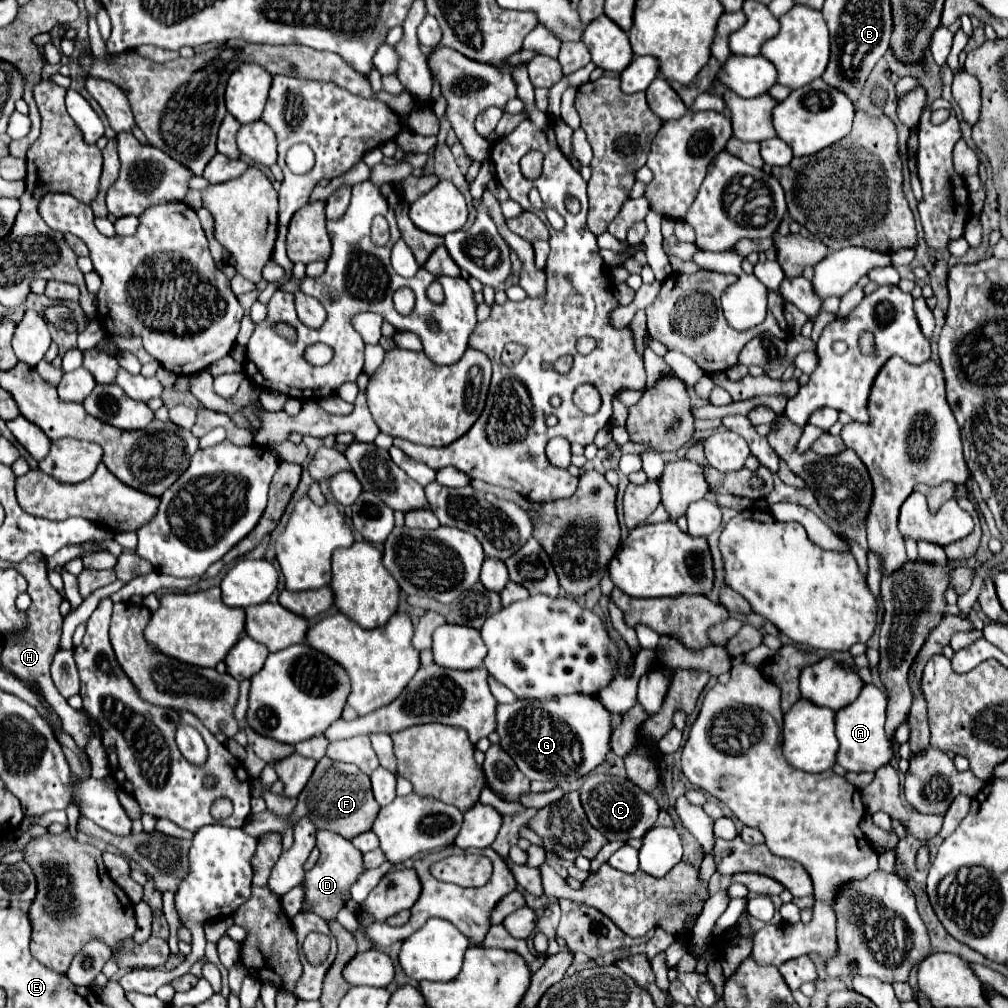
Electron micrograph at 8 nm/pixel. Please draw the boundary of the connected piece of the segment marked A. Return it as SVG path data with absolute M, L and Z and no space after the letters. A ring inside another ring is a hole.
M864 685L858 699L848 707L836 713L836 737L840 741L840 749L836 753L836 763L846 771L876 771L878 767L890 763L894 749L884 733L884 717L886 717L886 695L874 685Z

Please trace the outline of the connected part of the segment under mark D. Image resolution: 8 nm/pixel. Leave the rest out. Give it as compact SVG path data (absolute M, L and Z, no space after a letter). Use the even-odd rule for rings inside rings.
M318 831L316 839L318 839L316 847L320 849L320 859L310 871L306 871L306 879L304 879L306 893L304 893L302 909L320 915L328 923L336 921L336 917L342 909L348 909L352 915L356 915L360 905L354 899L350 899L350 887L358 881L358 877L362 873L366 873L364 861L362 861L362 851L356 849L348 839L344 839L336 833L330 833L330 831Z

